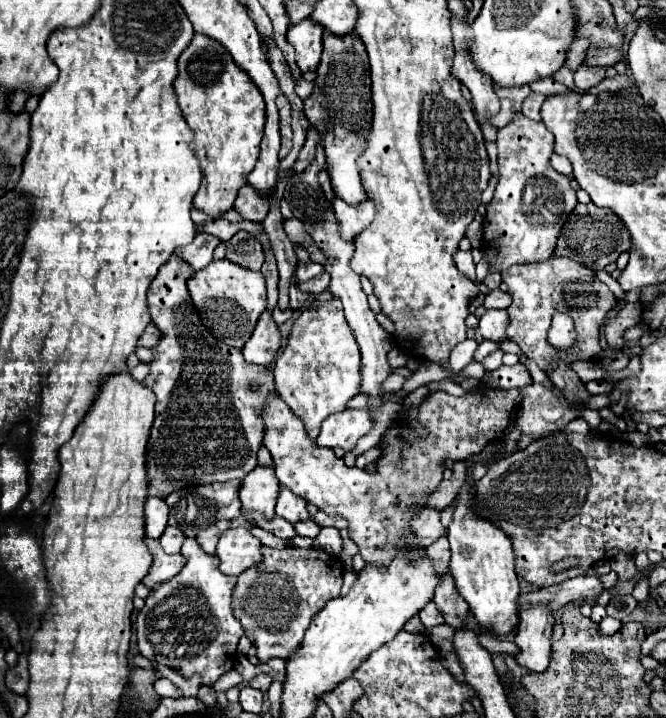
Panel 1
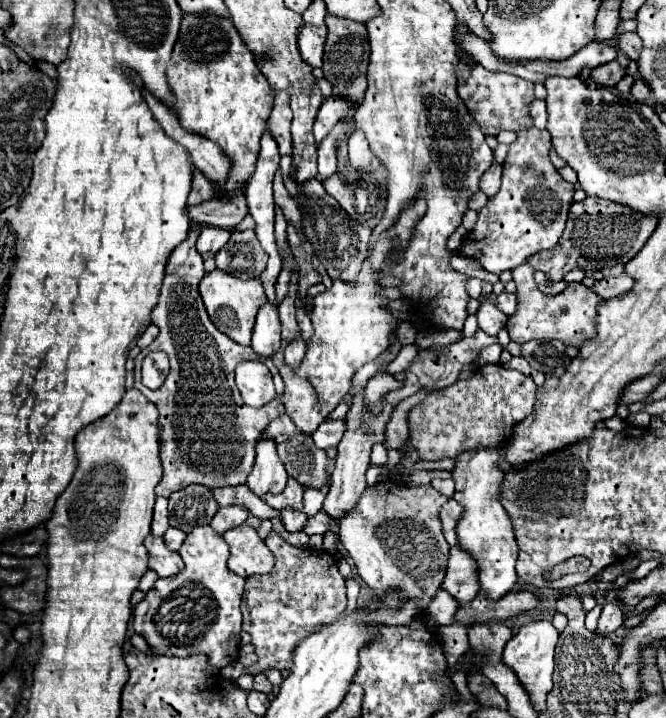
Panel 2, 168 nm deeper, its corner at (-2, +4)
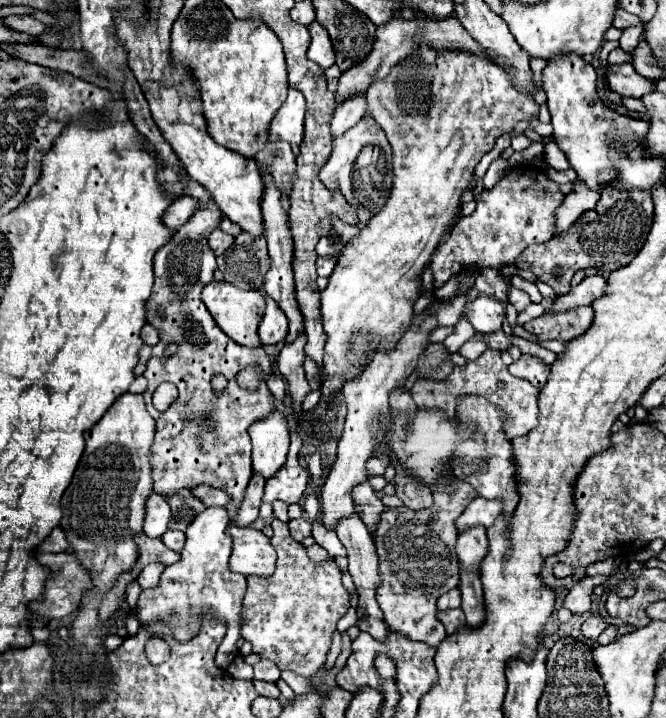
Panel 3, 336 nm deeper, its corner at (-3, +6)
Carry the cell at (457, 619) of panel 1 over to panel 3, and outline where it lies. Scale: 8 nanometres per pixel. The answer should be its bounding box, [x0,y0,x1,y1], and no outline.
[458,526,488,566]

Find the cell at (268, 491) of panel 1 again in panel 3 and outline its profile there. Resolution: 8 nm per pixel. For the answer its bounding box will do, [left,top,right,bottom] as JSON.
[248,410,290,478]

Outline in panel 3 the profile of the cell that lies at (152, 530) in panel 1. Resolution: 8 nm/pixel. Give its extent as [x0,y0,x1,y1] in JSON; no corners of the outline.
[144,492,170,538]

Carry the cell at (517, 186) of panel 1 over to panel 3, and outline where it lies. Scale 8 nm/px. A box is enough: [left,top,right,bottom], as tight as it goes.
[430,168,564,288]

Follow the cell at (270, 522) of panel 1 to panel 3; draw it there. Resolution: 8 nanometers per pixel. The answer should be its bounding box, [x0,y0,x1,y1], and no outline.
[192,484,228,506]

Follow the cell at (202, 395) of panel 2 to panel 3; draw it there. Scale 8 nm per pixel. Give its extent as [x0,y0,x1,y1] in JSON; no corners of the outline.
[144,156,274,520]

